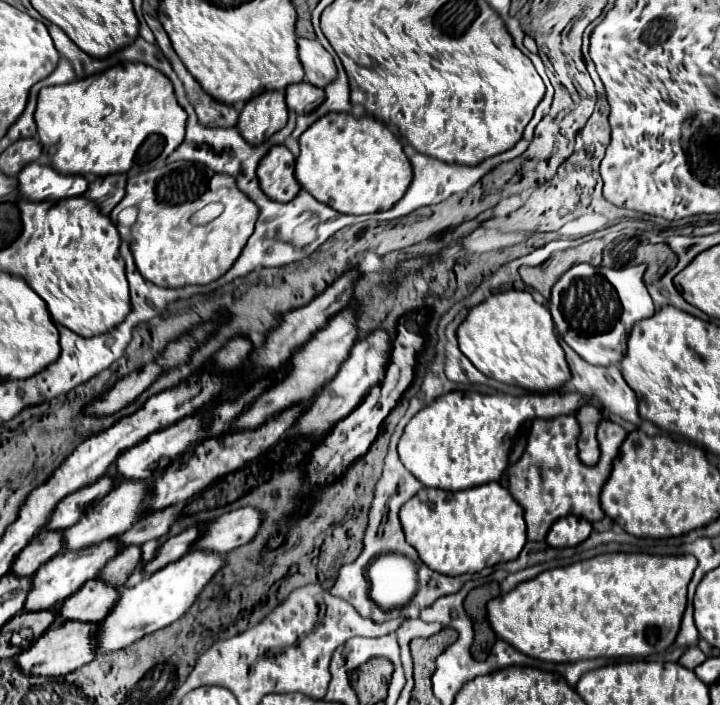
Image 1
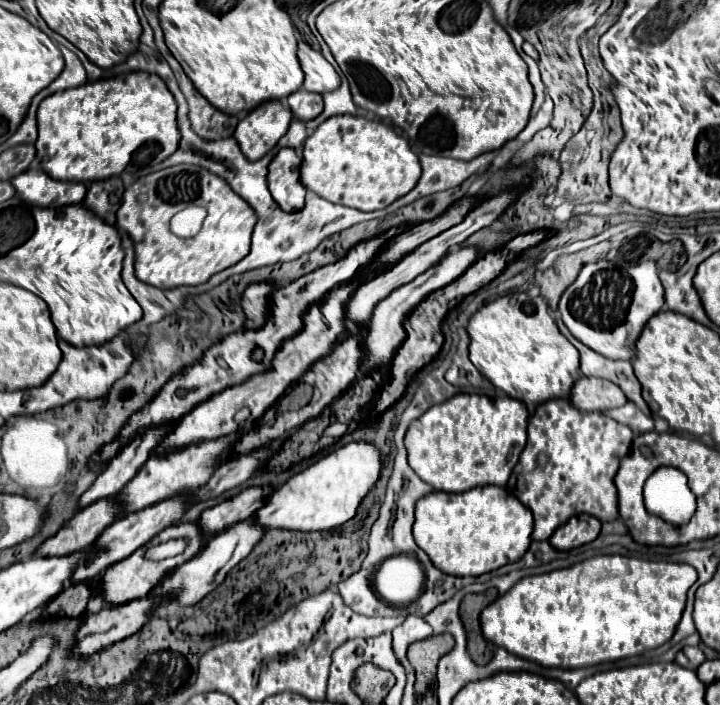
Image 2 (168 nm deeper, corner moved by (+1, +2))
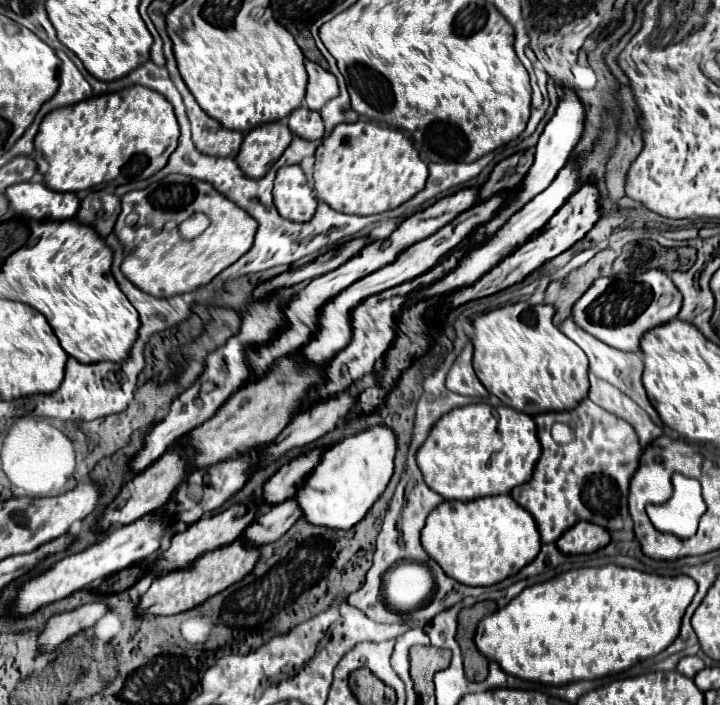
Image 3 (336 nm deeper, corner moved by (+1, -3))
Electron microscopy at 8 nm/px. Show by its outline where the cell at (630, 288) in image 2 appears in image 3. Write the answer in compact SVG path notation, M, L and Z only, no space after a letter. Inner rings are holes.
M650 269L642 275L614 275L598 277L588 291L574 303L572 319L574 323L596 337L598 341L628 353L640 351L640 339L646 329L662 325L678 315L682 305L682 295L670 281L670 277L660 269Z

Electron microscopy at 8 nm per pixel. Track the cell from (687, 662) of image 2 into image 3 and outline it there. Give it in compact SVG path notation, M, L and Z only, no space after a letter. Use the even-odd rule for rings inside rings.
M698 655L684 657L684 659L680 659L680 663L678 663L676 669L678 669L678 673L682 673L686 677L694 677L698 671L704 669L704 661Z

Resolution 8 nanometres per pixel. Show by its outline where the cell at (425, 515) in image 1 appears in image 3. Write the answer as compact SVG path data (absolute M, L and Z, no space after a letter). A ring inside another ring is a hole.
M510 495L480 497L474 501L442 501L422 529L424 551L442 571L464 585L494 585L518 573L540 551L538 527Z

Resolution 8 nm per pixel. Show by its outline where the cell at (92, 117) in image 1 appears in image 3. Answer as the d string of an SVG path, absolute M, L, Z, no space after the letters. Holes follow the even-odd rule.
M132 85L118 93L94 95L74 105L52 109L40 123L38 135L34 139L34 161L38 171L44 177L44 185L60 193L78 193L78 191L98 191L112 185L120 175L126 179L148 179L160 171L168 157L178 145L178 121L174 107L158 91Z

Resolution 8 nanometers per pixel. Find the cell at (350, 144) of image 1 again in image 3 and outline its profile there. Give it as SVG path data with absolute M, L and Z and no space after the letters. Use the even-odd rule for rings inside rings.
M372 121L336 125L336 129L328 137L324 137L316 149L316 163L314 163L316 197L342 213L374 215L374 213L384 213L388 209L396 209L398 205L414 197L418 191L422 191L426 179L428 179L428 167L418 157L418 151L414 149L412 141L402 131L380 127Z

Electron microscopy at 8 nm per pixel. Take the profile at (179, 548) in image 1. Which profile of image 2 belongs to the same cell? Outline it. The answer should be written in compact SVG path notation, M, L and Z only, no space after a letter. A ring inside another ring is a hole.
M252 486L242 490L238 496L206 510L200 520L198 526L202 528L204 534L216 534L222 532L224 528L246 520L250 516L254 516L258 512L258 508L262 508L262 504L266 502L266 496L270 496L270 492L274 490L274 486Z

